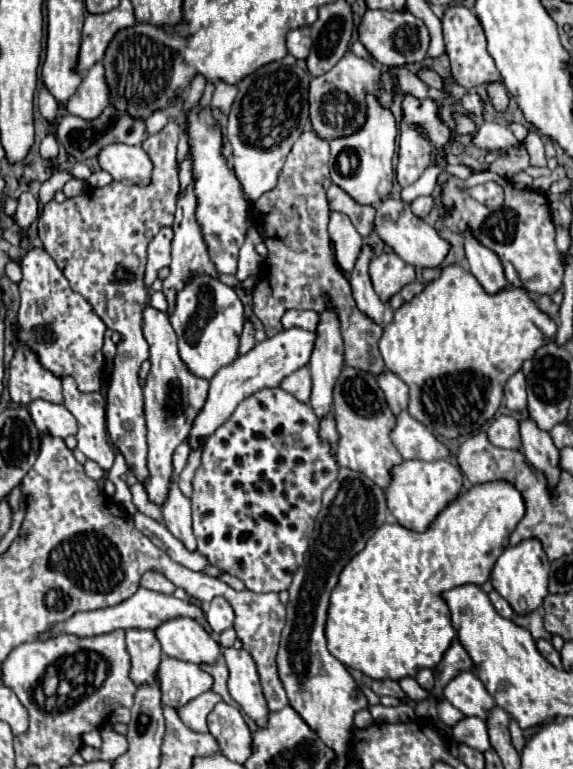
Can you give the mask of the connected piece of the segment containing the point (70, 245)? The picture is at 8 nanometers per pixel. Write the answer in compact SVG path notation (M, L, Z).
M169 122L161 132L149 136L143 142L143 150L153 160L153 178L149 186L127 186L123 182L111 182L103 188L85 190L77 198L69 198L61 204L51 200L43 206L39 216L39 238L47 254L55 260L63 276L69 280L71 290L79 292L93 308L93 312L105 322L107 328L121 334L121 342L117 344L115 354L115 368L111 374L111 384L107 390L107 432L111 442L123 454L129 470L137 478L137 482L145 484L147 480L147 440L145 440L145 418L143 418L143 390L139 386L139 366L143 360L149 358L149 344L143 336L143 310L149 306L149 290L143 282L145 262L147 262L147 244L163 226L173 224L175 202L179 192L179 178L177 178L177 142L179 142L181 128L175 122Z

